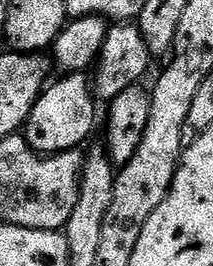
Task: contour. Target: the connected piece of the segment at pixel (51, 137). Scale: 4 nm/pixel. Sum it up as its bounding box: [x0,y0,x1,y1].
[23,73,99,155]

